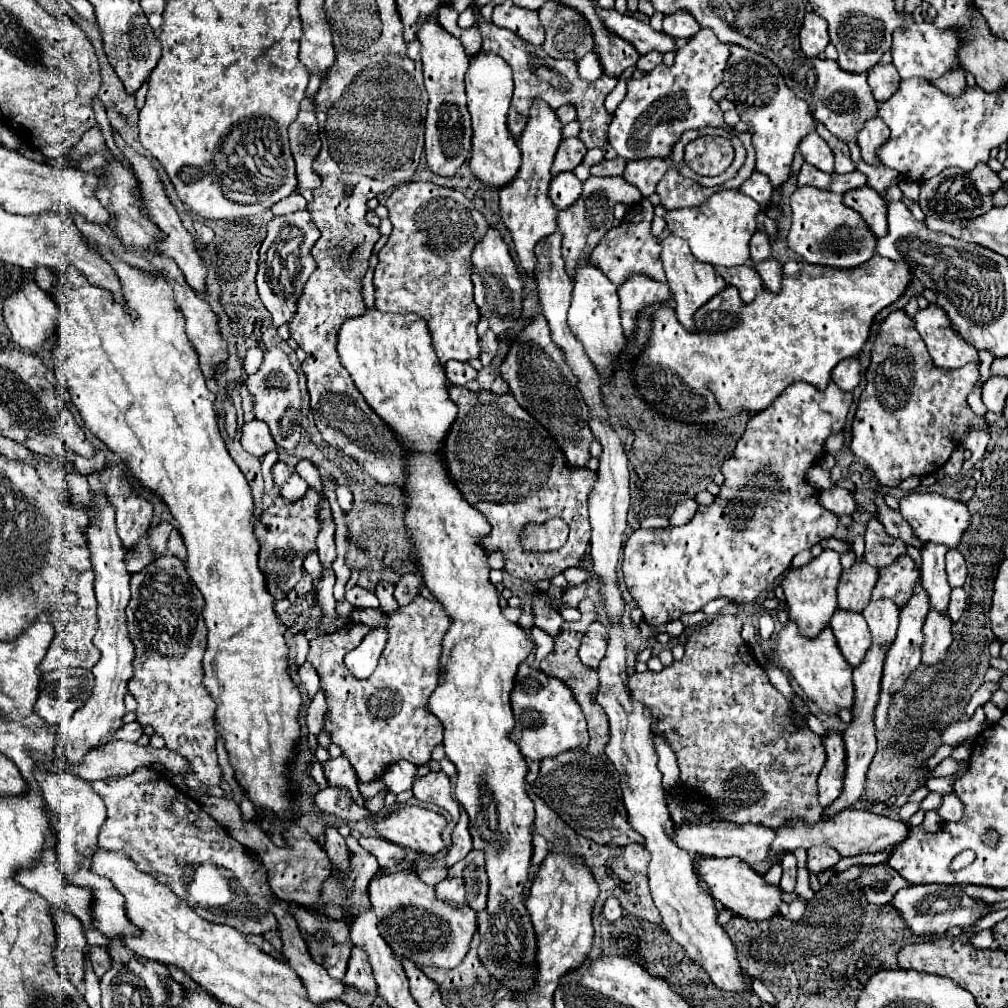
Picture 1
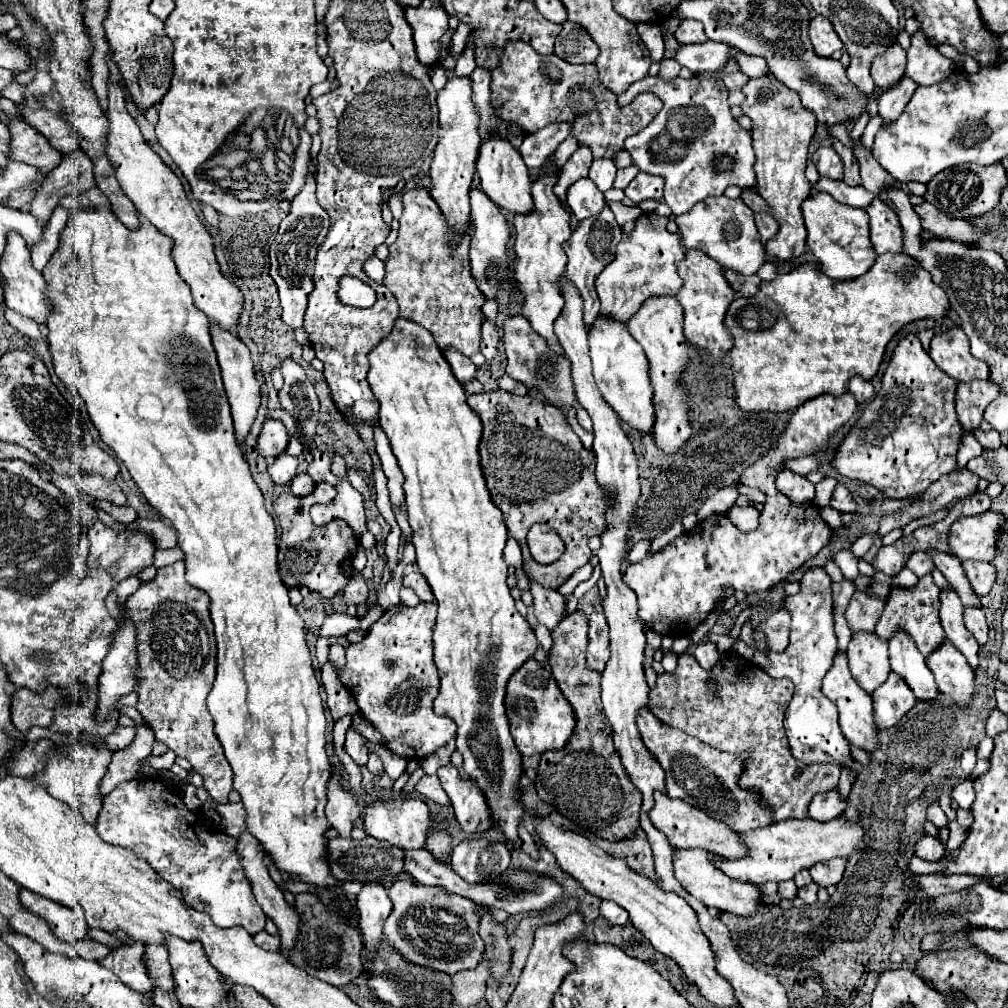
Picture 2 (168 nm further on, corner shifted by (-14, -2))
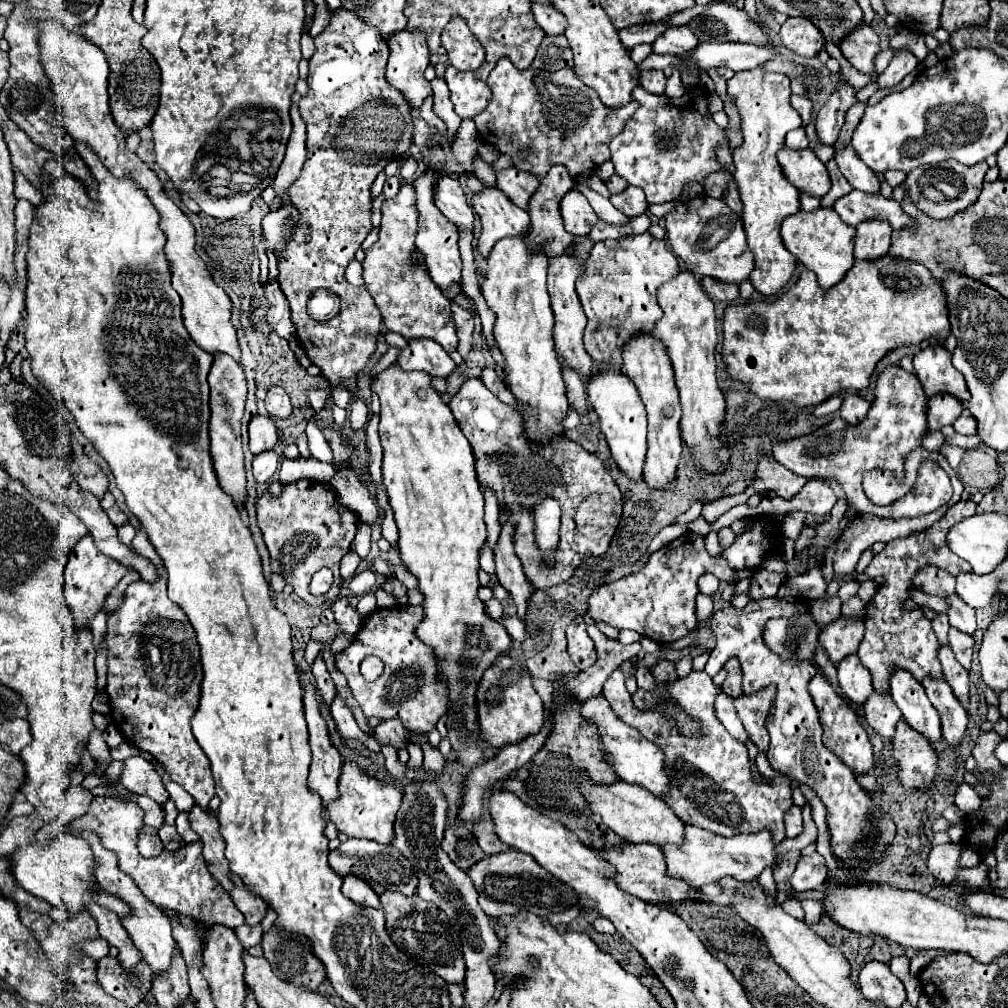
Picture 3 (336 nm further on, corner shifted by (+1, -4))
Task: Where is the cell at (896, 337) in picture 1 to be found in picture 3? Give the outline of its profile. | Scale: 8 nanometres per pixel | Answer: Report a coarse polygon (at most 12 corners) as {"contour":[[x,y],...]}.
{"contour":[[879,374],[865,420],[839,416],[773,444],[799,476],[837,480],[857,514],[887,518],[863,476],[905,478],[929,430],[917,374]]}

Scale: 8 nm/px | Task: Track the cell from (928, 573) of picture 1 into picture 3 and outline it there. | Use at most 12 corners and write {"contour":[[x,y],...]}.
{"contour":[[939,646],[943,674],[967,708],[967,670],[957,662],[951,646]]}

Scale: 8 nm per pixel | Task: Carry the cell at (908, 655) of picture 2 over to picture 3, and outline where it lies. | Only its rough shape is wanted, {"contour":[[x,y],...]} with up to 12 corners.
{"contour":[[895,668],[889,688],[907,724],[931,742],[939,714],[913,674]]}

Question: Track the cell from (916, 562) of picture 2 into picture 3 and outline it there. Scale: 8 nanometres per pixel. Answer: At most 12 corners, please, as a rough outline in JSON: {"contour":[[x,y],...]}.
{"contour":[[923,566],[913,586],[927,594],[955,592],[955,578],[937,566]]}

